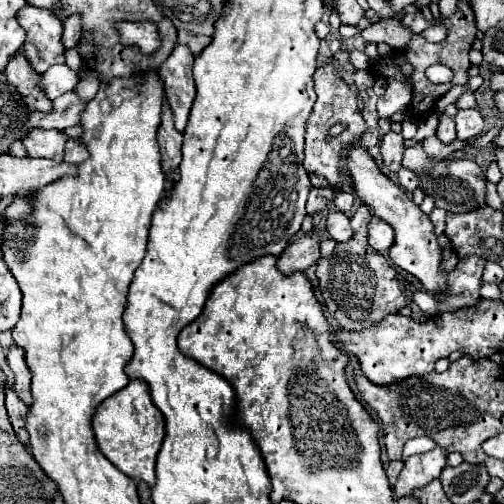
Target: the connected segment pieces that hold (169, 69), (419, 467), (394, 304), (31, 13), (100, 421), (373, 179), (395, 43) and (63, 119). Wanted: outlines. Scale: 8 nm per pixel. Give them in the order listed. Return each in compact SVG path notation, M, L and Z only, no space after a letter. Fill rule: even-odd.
M176 45L172 55L158 69L158 75L164 81L164 91L172 107L178 131L184 131L190 117L192 103L196 99L192 63L194 63L192 51L186 45Z
M436 445L428 453L412 455L404 461L404 469L398 475L398 481L394 485L396 497L412 495L416 487L424 487L432 479L440 477L442 469L448 465L448 449Z
M362 203L352 215L354 237L346 243L338 243L328 259L320 259L316 263L316 277L322 301L328 313L340 323L340 327L348 331L364 331L382 321L386 315L398 313L402 307L406 307L404 281L398 277L398 271L368 245L370 219L372 211Z
M26 5L18 11L18 23L26 29L24 55L38 73L44 73L56 63L64 63L62 45L62 21L50 11Z
M130 381L124 389L108 397L92 419L92 429L100 451L112 461L124 475L134 481L144 481L150 487L156 483L156 457L166 435L166 423L162 411L152 403L150 389L144 381Z
M356 145L348 151L346 167L354 179L354 189L356 189L358 197L374 211L374 215L378 215L380 219L384 219L386 223L390 223L394 227L396 239L394 239L394 245L390 247L390 259L398 267L408 271L410 275L418 277L430 293L434 293L434 295L446 293L448 291L448 283L446 283L448 273L440 271L442 249L436 241L434 223L430 221L430 217L420 211L420 207L406 195L406 191L398 183L394 183L390 177L386 177L378 169L374 159L366 153L364 145Z
M380 19L360 35L366 43L388 43L392 49L406 49L412 41L412 31L400 19Z
M70 91L66 95L60 95L54 99L54 109L50 113L38 113L34 111L28 119L30 129L42 127L42 129L68 129L80 123L80 113L84 111L86 101L82 101L76 91Z

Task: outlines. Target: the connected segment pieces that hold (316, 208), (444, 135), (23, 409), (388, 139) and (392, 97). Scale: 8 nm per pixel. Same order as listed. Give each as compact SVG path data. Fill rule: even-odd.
M312 187L312 191L310 191L310 199L308 199L308 203L306 203L306 211L310 213L310 215L314 215L314 213L322 213L326 207L328 207L328 203L330 201L334 201L334 189L330 189L330 187Z
M450 103L444 113L440 115L440 123L438 123L438 131L436 131L436 137L442 141L442 143L452 143L456 139L456 129L454 129L454 115L458 113L458 107L454 103Z
M6 387L6 409L10 415L10 423L18 435L18 439L22 439L24 445L28 443L28 431L26 431L26 415L28 415L28 407L20 401L20 397L16 395L16 391L12 387Z
M386 133L384 139L382 139L382 145L380 145L380 151L382 151L382 161L384 161L384 167L390 169L392 173L398 173L402 169L402 157L404 157L404 139L400 133Z
M388 79L388 89L384 97L378 99L378 115L380 117L392 117L396 111L406 111L414 99L414 85L410 79L396 81Z

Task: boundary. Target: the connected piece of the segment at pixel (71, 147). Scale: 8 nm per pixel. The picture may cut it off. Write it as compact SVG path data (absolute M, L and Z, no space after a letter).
M70 139L70 141L66 143L64 161L80 165L80 163L86 161L86 159L88 159L88 149L86 149L86 145L82 143L82 139Z

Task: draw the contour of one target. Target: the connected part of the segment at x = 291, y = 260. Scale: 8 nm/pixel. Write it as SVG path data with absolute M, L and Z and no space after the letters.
M304 235L298 241L290 243L284 255L278 257L278 269L286 275L294 271L306 271L318 259L320 259L320 241L316 241L314 235Z

